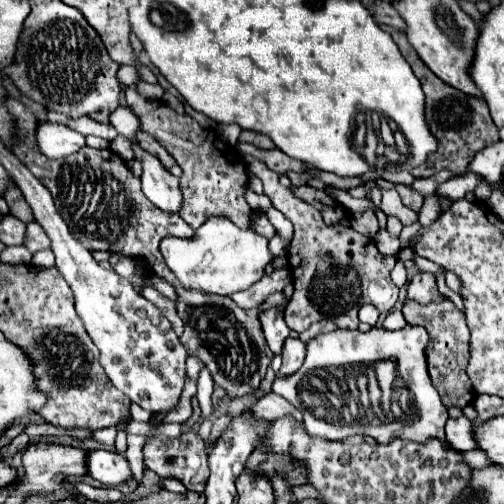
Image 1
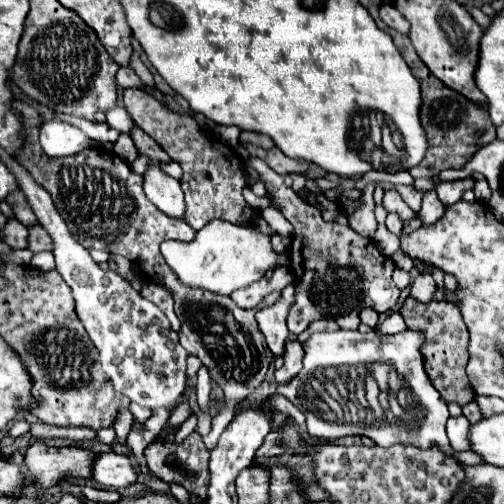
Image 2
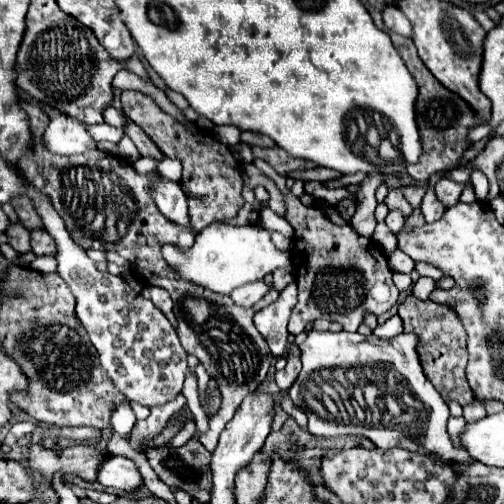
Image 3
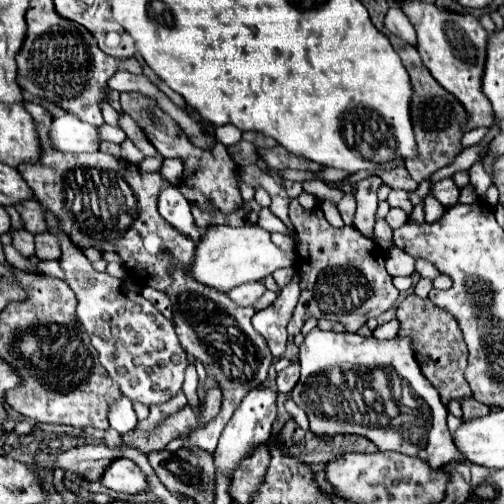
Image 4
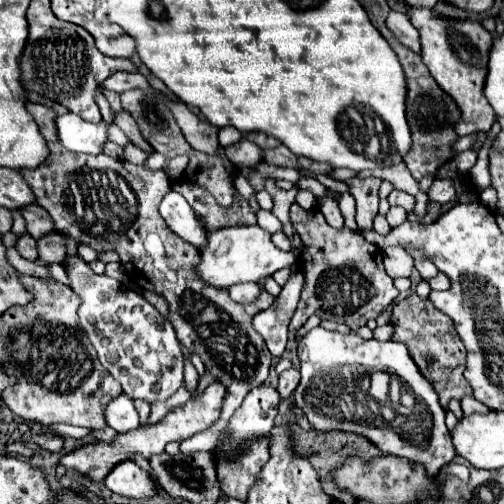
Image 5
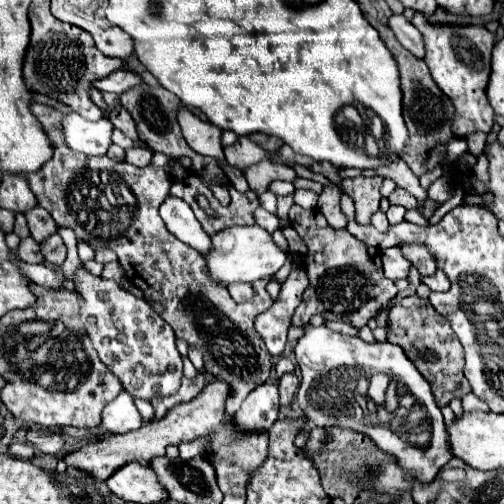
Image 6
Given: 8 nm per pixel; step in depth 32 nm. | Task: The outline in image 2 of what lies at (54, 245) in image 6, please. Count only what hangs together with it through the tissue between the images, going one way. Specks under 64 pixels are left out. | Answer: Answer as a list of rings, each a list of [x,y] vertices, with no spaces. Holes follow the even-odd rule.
[[[34,224],[28,228],[28,248],[32,252],[42,252],[42,250],[52,250],[52,240],[44,232],[40,224]]]

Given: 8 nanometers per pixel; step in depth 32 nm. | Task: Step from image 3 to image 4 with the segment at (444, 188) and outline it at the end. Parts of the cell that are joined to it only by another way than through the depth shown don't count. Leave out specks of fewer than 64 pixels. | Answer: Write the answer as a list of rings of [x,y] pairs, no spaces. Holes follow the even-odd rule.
[[[444,178],[444,180],[440,180],[440,182],[436,182],[436,184],[432,186],[432,194],[434,194],[434,198],[436,198],[440,204],[444,204],[446,208],[450,208],[452,204],[458,202],[460,188],[452,182],[452,178]]]

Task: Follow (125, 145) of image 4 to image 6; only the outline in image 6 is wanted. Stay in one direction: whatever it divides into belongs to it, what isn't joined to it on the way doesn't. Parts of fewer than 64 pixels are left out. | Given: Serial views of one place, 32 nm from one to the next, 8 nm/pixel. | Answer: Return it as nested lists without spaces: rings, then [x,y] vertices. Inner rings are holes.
[[[128,148],[126,150],[126,160],[130,164],[138,164],[138,166],[148,166],[150,164],[150,158],[152,158],[152,150],[146,150],[146,148]]]

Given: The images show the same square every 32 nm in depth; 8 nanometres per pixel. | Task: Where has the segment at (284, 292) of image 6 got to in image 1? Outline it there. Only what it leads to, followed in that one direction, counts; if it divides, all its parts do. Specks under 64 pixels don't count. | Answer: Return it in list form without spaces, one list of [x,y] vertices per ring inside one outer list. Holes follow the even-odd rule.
[[[272,308],[272,310],[264,310],[260,312],[260,322],[262,322],[262,330],[266,336],[266,342],[270,346],[270,350],[274,354],[280,354],[284,340],[290,334],[290,328],[286,326],[284,318],[282,318],[284,310],[282,308]]]

